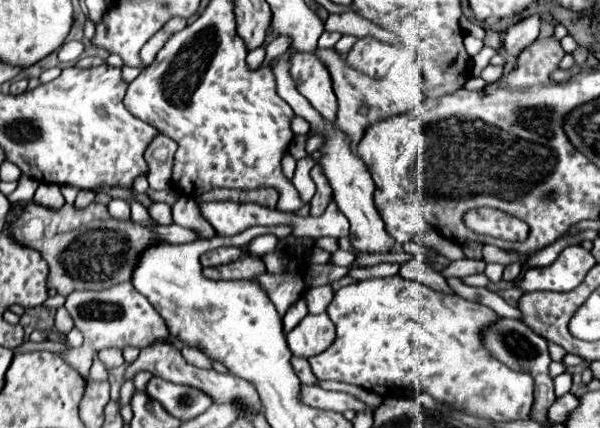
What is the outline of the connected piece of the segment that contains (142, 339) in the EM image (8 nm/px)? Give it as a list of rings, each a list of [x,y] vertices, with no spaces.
[[[131,283],[113,285],[105,291],[77,291],[67,295],[65,301],[67,311],[71,313],[75,327],[83,333],[85,343],[81,347],[69,347],[63,353],[57,353],[69,367],[73,367],[83,379],[89,379],[89,369],[93,361],[93,353],[101,351],[105,347],[125,347],[133,345],[139,349],[145,349],[157,341],[169,341],[169,331],[165,329],[165,323],[161,317],[157,317],[157,311],[145,301],[137,289],[133,289]]]

